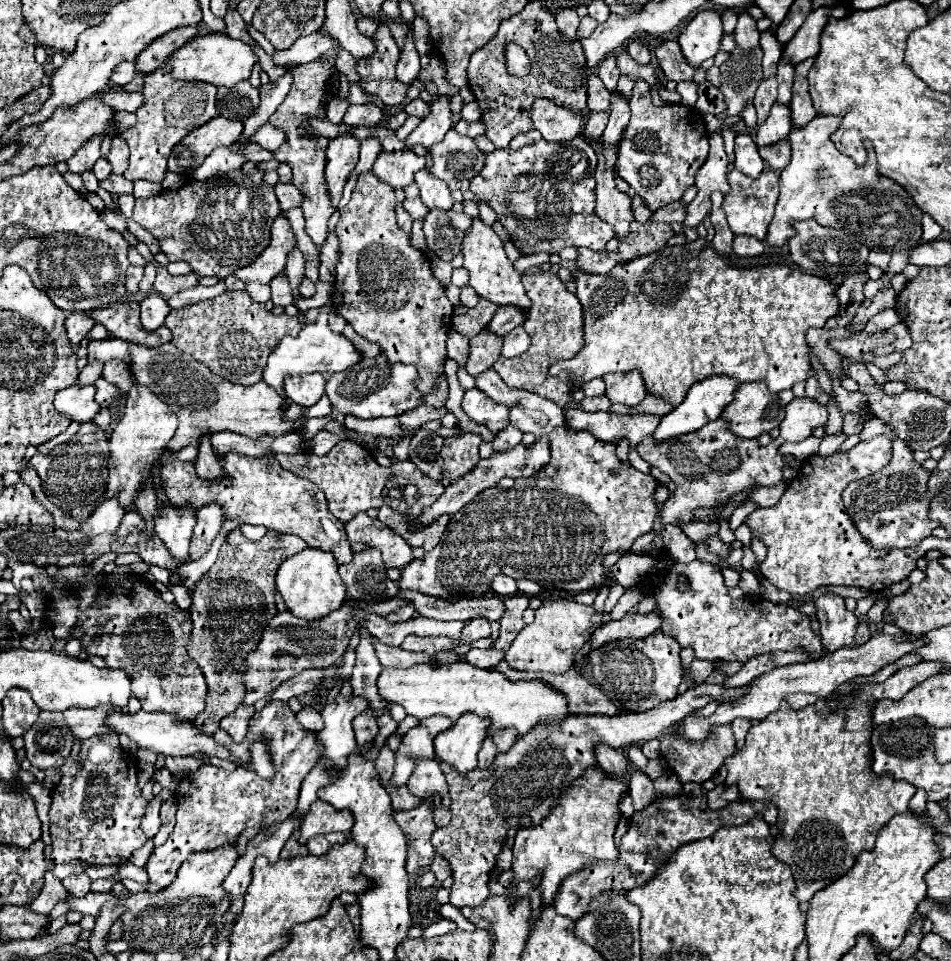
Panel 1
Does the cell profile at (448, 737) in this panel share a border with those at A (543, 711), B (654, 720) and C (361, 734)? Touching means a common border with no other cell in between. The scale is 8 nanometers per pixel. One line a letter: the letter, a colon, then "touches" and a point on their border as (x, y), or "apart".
A: touches (479, 716)
B: touches (456, 770)
C: apart

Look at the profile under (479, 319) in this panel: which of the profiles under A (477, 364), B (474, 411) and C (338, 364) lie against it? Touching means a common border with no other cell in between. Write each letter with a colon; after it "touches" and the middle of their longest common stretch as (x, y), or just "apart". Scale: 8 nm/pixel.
A: touches (478, 332)
B: apart
C: apart

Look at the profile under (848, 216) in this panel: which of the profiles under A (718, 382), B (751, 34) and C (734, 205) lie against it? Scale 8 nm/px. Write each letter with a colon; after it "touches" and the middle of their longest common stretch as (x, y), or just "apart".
A: apart
B: apart
C: touches (774, 207)

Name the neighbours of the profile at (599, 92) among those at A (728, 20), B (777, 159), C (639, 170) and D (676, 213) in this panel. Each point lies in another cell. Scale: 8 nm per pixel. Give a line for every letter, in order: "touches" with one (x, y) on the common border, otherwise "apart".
A: apart
B: apart
C: apart
D: apart

